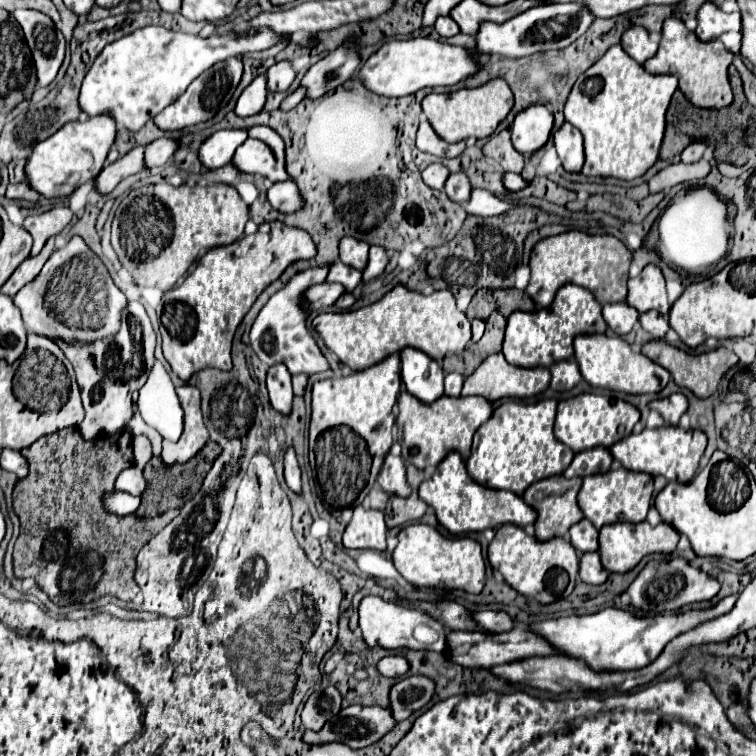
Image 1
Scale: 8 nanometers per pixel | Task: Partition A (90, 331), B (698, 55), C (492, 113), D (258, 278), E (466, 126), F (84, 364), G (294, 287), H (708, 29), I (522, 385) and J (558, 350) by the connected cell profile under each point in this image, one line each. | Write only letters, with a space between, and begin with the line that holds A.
A
B
C E
D
F
G
H
I
J

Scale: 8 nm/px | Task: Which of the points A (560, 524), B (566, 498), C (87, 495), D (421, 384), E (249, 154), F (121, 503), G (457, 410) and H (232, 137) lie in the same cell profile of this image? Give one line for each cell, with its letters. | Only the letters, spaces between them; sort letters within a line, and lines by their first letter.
A B
C
D
E
F
G
H

